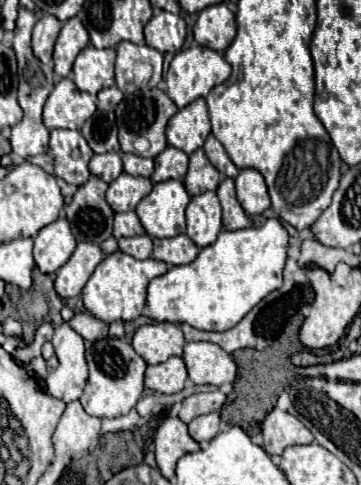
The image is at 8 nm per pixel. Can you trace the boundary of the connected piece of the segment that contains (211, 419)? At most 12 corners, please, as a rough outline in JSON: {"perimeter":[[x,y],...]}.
{"perimeter":[[220,413],[192,419],[188,431],[194,441],[210,441],[220,431]]}

